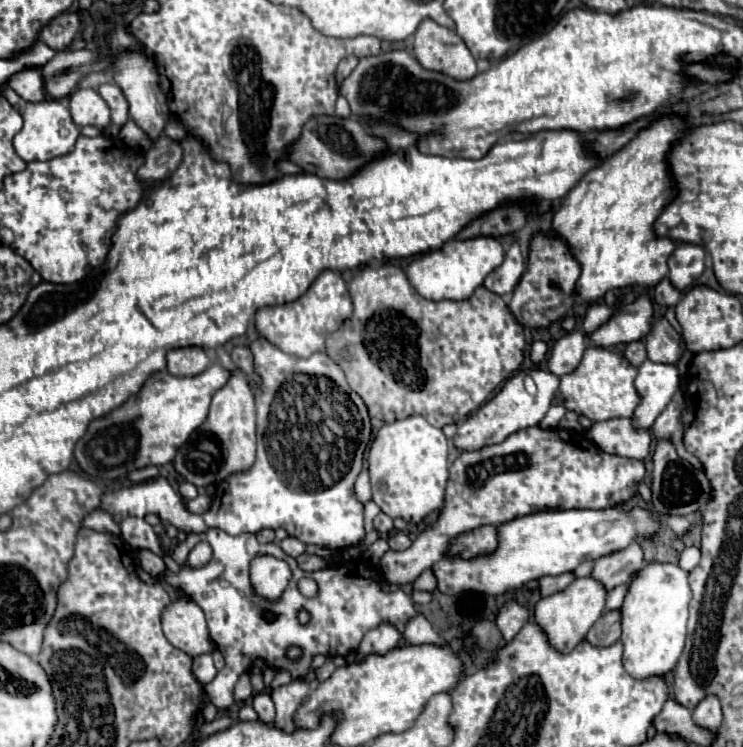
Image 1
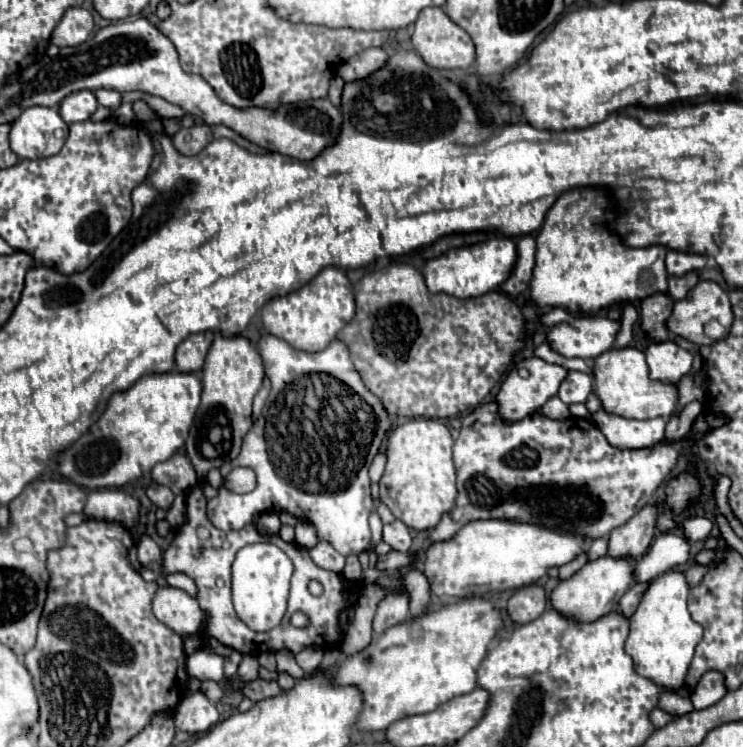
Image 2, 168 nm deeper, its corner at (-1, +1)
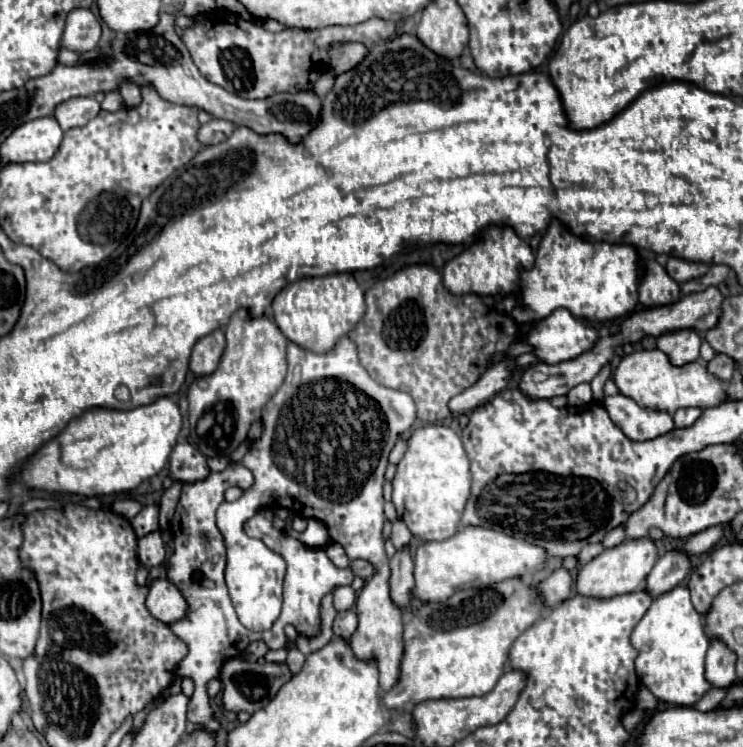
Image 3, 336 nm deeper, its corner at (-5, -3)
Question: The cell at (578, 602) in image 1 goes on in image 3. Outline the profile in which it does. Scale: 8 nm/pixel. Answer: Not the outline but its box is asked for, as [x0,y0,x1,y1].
[575,539,657,599]

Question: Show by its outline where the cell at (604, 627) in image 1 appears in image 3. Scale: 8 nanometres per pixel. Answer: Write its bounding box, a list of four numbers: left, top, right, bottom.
[645,549,689,597]

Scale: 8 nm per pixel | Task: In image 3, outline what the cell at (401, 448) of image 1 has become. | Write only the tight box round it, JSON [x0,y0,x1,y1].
[391,425,471,541]

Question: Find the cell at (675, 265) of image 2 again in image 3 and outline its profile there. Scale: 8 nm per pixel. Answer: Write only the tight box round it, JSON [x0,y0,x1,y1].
[665,257,709,283]

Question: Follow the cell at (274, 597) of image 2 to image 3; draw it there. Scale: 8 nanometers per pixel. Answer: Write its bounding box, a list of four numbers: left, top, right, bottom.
[217,337,415,691]

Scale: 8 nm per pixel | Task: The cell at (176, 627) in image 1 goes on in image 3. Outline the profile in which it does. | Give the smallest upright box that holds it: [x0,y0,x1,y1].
[147,579,187,625]

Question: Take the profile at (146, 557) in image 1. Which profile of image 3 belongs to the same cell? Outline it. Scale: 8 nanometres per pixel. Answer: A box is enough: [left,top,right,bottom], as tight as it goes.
[139,533,165,567]

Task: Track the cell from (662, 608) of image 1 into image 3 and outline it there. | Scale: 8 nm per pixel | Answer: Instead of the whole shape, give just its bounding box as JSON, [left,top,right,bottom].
[631,585,711,707]

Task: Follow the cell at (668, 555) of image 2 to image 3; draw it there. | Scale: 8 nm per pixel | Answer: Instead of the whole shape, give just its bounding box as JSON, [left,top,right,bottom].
[681,525,723,559]

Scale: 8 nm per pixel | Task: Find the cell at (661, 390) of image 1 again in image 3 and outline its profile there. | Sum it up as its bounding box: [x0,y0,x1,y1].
[657,331,701,365]

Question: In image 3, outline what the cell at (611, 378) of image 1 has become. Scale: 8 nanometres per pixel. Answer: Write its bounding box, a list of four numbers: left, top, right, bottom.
[613,349,727,415]

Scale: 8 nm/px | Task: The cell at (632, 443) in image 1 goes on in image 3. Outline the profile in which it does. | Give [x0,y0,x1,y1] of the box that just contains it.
[603,395,675,441]

